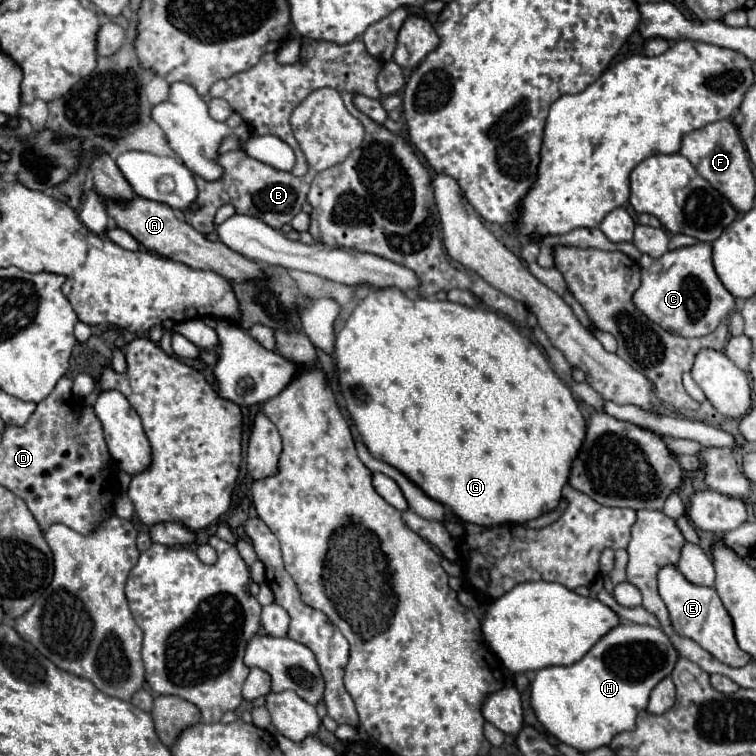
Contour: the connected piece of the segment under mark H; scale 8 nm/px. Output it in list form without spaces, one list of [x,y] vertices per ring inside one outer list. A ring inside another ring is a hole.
[[[619,623],[607,635],[603,635],[577,663],[567,667],[539,669],[529,687],[531,707],[539,723],[559,741],[573,745],[579,751],[591,751],[607,745],[617,733],[633,729],[637,713],[649,703],[649,693],[661,679],[671,675],[677,659],[679,653],[663,629],[637,623]]]

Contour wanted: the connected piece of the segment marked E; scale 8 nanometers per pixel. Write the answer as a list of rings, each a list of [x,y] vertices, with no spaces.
[[[665,565],[657,573],[659,583],[659,595],[667,605],[669,619],[673,629],[695,643],[699,643],[705,651],[709,651],[715,659],[719,659],[725,665],[741,667],[749,663],[749,655],[741,653],[737,649],[737,641],[733,637],[733,621],[729,621],[729,613],[725,613],[725,607],[721,605],[721,599],[717,597],[717,591],[713,587],[693,585],[685,579],[685,575],[677,569],[677,565]]]

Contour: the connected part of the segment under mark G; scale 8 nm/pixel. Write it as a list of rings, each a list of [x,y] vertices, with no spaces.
[[[397,287],[373,289],[373,291],[369,291],[363,299],[357,301],[357,305],[355,305],[353,313],[349,315],[345,327],[339,331],[337,341],[335,341],[335,359],[337,359],[337,371],[339,371],[339,387],[341,387],[341,395],[343,395],[345,403],[349,405],[349,415],[351,415],[351,419],[355,421],[355,427],[357,427],[357,431],[359,431],[359,435],[361,435],[365,447],[369,449],[369,453],[371,453],[373,457],[377,457],[377,459],[381,459],[381,461],[385,461],[385,463],[397,467],[397,469],[399,469],[403,475],[407,475],[407,477],[409,477],[417,487],[421,487],[421,489],[423,489],[431,499],[435,499],[435,501],[447,505],[447,507],[449,507],[449,509],[451,509],[459,519],[463,519],[463,521],[467,521],[467,523],[475,523],[475,525],[487,525],[487,527],[489,527],[489,525],[503,525],[503,523],[527,523],[527,521],[531,521],[531,519],[535,519],[535,517],[539,517],[539,515],[543,515],[543,513],[553,511],[553,509],[557,507],[557,503],[561,501],[561,489],[563,489],[563,485],[569,481],[571,463],[573,463],[573,457],[577,457],[577,449],[581,447],[581,441],[585,439],[585,425],[587,425],[587,421],[585,421],[585,417],[583,417],[581,411],[579,411],[577,401],[571,397],[571,391],[569,391],[569,389],[561,383],[561,379],[553,373],[553,369],[549,367],[547,357],[539,351],[539,347],[533,345],[527,337],[523,339],[521,333],[519,333],[519,331],[517,331],[517,329],[515,329],[507,319],[499,317],[495,311],[483,311],[483,309],[467,307],[467,305],[453,303],[453,301],[448,300],[428,299],[425,297],[407,297],[407,295],[405,295],[401,289],[397,289]]]

